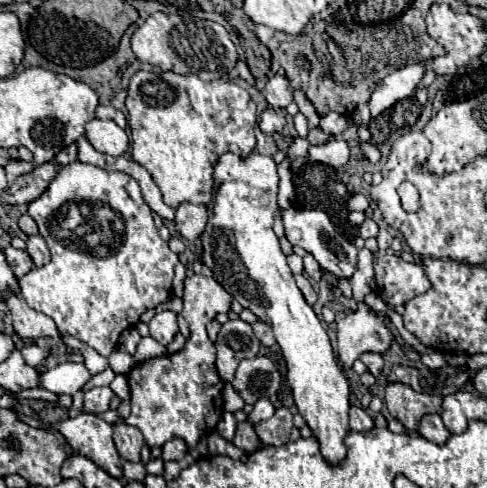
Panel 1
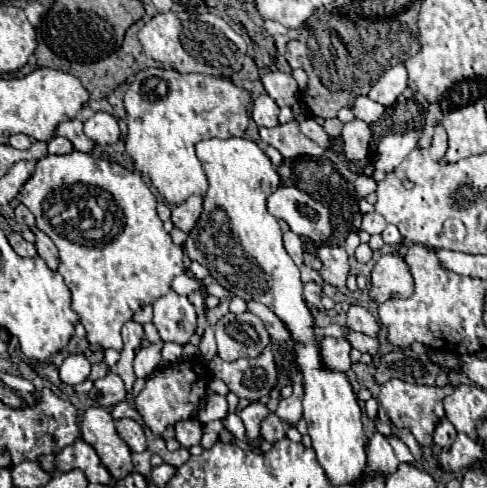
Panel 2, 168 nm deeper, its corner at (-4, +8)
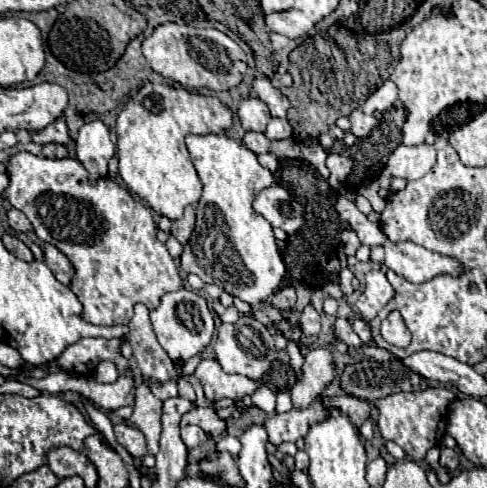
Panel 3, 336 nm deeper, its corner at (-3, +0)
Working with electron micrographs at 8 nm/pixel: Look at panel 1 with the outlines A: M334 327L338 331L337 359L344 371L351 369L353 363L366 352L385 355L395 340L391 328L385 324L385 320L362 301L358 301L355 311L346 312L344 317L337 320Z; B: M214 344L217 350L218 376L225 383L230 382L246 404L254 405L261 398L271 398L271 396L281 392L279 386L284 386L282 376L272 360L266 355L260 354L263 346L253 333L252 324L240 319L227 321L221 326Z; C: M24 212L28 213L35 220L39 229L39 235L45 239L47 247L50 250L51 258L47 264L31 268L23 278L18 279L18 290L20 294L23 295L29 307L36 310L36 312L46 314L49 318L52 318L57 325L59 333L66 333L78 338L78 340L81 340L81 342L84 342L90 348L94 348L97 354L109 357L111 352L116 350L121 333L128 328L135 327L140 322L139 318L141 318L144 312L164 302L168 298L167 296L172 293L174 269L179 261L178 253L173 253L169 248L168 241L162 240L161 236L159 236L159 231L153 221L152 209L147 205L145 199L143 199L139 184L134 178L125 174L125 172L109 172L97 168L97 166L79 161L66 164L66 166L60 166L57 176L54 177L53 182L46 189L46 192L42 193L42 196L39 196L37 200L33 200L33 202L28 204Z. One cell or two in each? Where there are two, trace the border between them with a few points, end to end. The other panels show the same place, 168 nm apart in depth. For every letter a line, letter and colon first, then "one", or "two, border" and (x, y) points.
A: one
B: two, border (259, 354), (244, 358), (236, 366), (231, 382)
C: one

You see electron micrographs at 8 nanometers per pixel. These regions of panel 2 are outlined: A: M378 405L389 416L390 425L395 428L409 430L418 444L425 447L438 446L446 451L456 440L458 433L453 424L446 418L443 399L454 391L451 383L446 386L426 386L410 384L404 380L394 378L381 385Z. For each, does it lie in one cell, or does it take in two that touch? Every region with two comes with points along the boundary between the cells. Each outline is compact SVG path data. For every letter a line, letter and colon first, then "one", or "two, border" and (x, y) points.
A: two, border (445, 417), (437, 423), (433, 430), (432, 440), (434, 445)

